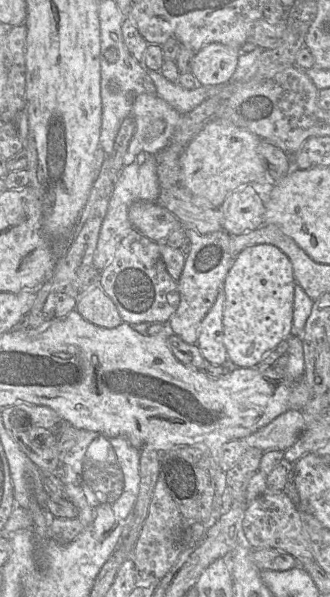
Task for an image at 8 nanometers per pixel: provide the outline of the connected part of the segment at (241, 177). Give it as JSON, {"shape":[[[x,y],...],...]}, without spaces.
{"shape":[[[216,118],[206,124],[184,148],[181,157],[181,184],[194,195],[208,200],[219,208],[225,198],[237,187],[250,184],[257,193],[266,197],[272,188],[258,152],[261,139],[247,129],[236,126],[228,119]]]}

